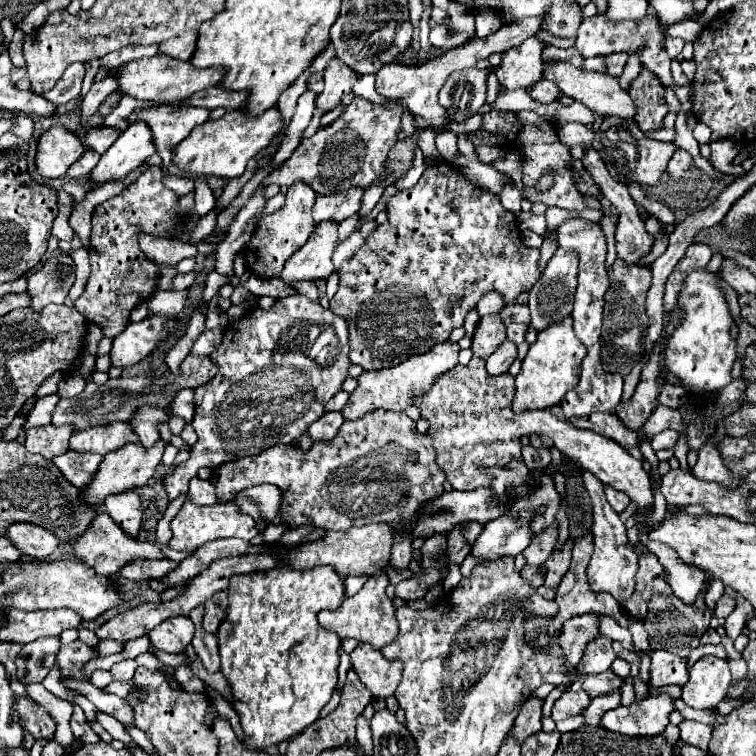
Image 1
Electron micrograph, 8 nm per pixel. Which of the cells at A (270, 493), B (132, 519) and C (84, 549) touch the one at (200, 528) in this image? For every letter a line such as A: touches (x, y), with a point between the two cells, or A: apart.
A: touches (242, 512)
B: apart
C: touches (178, 550)

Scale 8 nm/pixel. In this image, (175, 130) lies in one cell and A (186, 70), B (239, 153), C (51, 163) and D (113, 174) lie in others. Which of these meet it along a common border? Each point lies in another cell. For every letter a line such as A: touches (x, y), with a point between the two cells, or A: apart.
A: touches (163, 103)
B: touches (187, 135)
C: apart
D: touches (149, 130)

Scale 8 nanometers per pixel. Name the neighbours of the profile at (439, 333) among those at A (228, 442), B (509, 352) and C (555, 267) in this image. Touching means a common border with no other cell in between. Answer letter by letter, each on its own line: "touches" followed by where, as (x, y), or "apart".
A: touches (347, 330)
B: apart
C: touches (536, 282)

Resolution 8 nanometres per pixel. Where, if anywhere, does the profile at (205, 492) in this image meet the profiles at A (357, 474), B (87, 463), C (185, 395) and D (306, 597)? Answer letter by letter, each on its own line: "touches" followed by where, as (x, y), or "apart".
A: touches (215, 493)
B: apart
C: apart
D: apart

